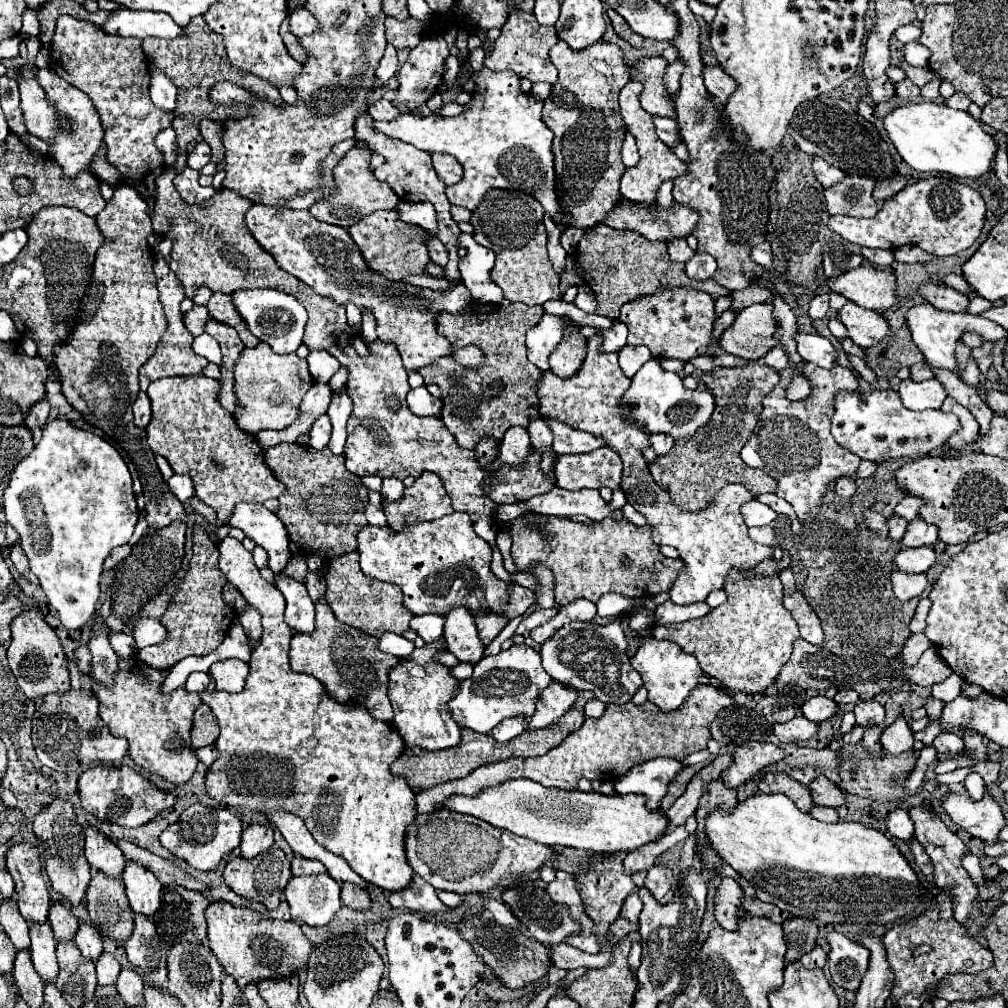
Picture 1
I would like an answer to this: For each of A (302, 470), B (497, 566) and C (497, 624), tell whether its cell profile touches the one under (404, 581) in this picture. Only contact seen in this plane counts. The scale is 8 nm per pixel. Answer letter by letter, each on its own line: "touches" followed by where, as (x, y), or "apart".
A: touches (357, 534)
B: touches (494, 572)
C: touches (492, 612)

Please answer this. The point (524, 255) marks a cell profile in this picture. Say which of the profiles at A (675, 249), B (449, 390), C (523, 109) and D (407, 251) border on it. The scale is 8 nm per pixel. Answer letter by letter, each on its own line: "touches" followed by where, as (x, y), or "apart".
A: apart
B: touches (528, 304)
C: touches (514, 190)
D: apart

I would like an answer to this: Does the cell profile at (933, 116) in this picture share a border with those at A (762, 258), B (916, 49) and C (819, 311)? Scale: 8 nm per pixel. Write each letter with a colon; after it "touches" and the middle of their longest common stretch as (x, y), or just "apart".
A: apart
B: apart
C: apart

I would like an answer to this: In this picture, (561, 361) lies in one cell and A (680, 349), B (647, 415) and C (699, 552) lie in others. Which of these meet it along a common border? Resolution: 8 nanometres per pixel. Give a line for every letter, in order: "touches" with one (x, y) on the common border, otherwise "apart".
A: apart
B: apart
C: touches (577, 370)

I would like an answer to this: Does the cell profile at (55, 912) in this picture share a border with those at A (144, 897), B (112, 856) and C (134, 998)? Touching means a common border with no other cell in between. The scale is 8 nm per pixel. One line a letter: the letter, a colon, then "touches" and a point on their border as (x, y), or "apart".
A: apart
B: apart
C: apart

